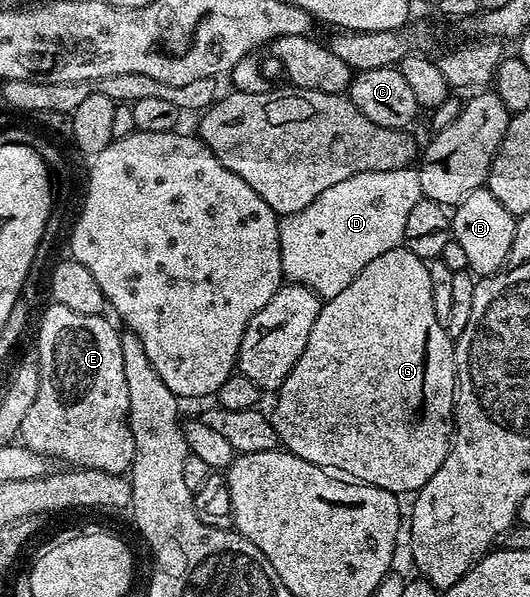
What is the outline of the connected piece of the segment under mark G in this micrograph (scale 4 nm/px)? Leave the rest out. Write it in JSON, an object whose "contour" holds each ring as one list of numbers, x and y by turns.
{"contour":[[403,246,394,250,386,250,386,254,378,254,378,258,374,258,370,266,366,266,366,270,362,270,362,274,358,274,358,278,354,278,354,282,350,282,346,290,342,290,342,294,324,300,321,303,318,318,314,318,310,338,306,338,306,350,302,350,302,358,294,362,294,370,286,374,275,396,276,409,270,412,270,419,272,425,276,427,277,441,298,458,319,468,329,469,333,473,343,474,353,481,369,484,387,492,415,494,422,486,426,486,426,482,434,478,438,466,446,462,446,454,452,449,456,406,456,349,447,327,440,324,438,314,434,314,434,294,430,286,428,264,422,258,418,258,418,254,414,254]]}

